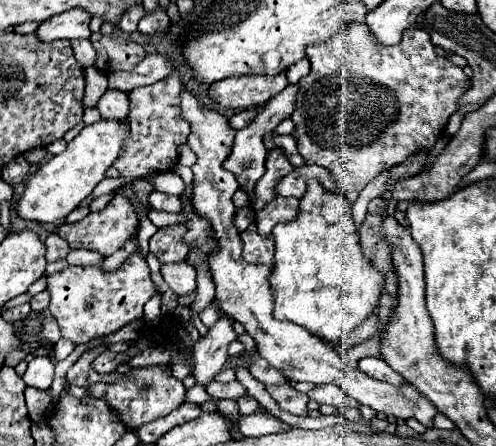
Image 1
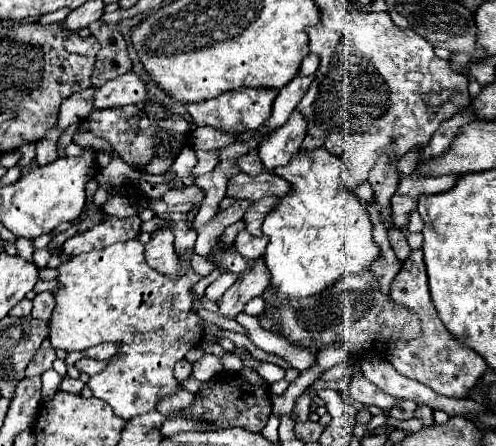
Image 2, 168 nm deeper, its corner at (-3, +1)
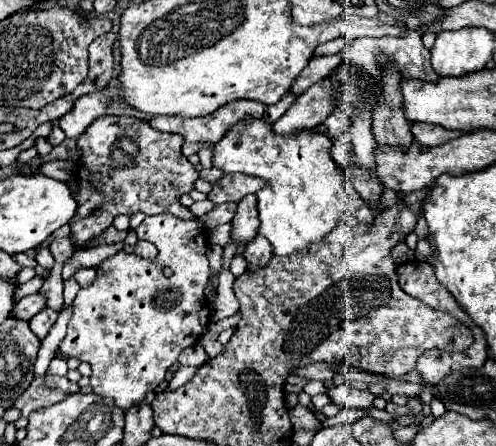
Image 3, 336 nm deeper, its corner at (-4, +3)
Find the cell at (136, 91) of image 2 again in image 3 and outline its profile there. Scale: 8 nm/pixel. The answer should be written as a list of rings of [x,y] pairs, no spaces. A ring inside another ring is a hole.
[[[104,92],[86,94],[74,102],[74,108],[58,120],[60,130],[64,130],[66,138],[78,138],[96,118],[100,118],[106,110],[108,96]]]

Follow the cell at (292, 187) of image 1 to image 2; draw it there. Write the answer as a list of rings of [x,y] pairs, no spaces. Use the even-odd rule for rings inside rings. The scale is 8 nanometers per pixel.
[[[263,172],[259,176],[247,176],[247,174],[235,174],[229,180],[227,196],[233,198],[247,198],[247,200],[261,200],[265,196],[277,196],[283,198],[291,194],[291,184],[285,178],[277,178],[275,174]]]

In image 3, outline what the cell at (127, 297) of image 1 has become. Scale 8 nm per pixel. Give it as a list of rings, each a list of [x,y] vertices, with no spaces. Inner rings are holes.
[[[172,214],[146,216],[136,228],[136,236],[152,242],[158,248],[158,256],[154,260],[144,260],[136,254],[118,252],[116,256],[104,260],[98,268],[96,282],[82,288],[74,298],[74,316],[68,324],[66,338],[60,342],[64,356],[74,356],[90,364],[94,392],[98,396],[114,398],[122,410],[128,410],[132,404],[144,400],[144,396],[164,380],[166,370],[178,360],[184,348],[196,344],[210,320],[208,304],[204,300],[204,286],[210,276],[206,258],[208,234],[200,228],[198,220],[182,220]],[[164,268],[170,268],[172,274],[166,276]]]

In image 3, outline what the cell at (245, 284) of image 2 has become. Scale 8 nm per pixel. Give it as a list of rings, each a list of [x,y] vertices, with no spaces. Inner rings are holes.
[[[256,236],[246,244],[244,258],[248,260],[248,270],[258,270],[272,258],[272,246],[268,244],[268,240],[264,240],[264,236]]]

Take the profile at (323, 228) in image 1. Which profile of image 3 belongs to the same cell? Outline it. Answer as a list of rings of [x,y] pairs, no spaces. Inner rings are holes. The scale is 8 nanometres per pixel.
[[[246,116],[244,120],[236,122],[236,126],[232,126],[222,136],[222,140],[216,142],[212,148],[214,168],[222,172],[242,172],[242,174],[250,174],[266,180],[266,186],[260,188],[260,192],[256,194],[256,202],[258,202],[256,208],[260,218],[258,234],[272,244],[276,256],[292,254],[296,250],[306,250],[312,242],[322,240],[332,228],[338,226],[338,218],[344,212],[354,216],[372,216],[372,210],[366,206],[360,194],[348,184],[344,170],[330,156],[330,146],[332,146],[332,140],[326,134],[320,134],[320,132],[314,134],[310,130],[302,130],[296,134],[280,136],[272,132],[272,126],[264,118]]]

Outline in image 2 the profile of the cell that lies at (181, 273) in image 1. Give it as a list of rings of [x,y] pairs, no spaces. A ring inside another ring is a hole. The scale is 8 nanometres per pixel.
[[[171,230],[153,232],[153,240],[145,246],[145,260],[159,274],[165,274],[169,278],[179,278],[179,274],[183,274],[183,266],[181,258],[173,248],[173,238],[175,236]]]

